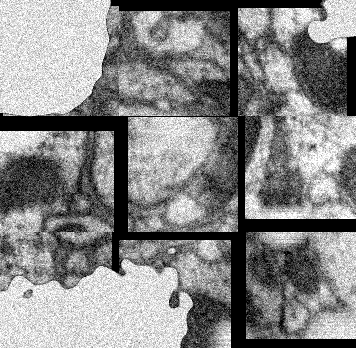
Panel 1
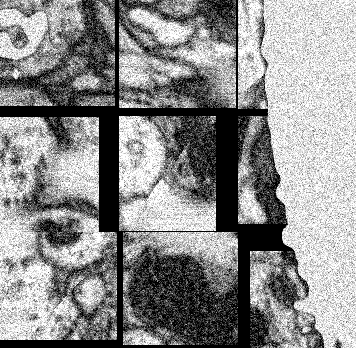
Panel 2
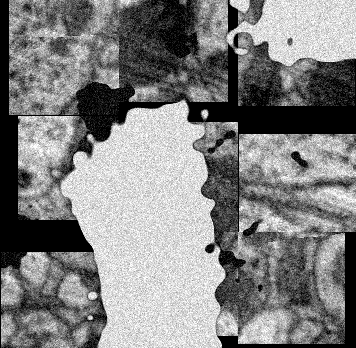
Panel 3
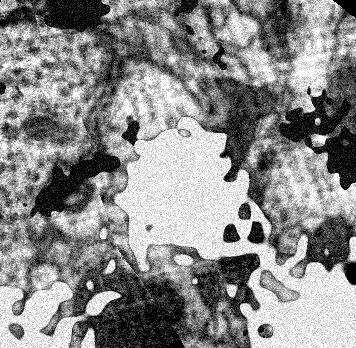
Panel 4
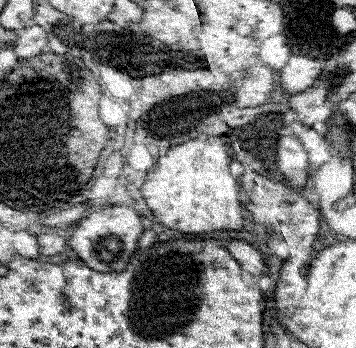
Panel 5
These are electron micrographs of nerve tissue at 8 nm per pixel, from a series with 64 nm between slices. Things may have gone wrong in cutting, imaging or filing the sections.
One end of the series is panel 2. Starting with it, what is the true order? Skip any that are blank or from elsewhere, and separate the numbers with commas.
2, 4, 1, 5, 3

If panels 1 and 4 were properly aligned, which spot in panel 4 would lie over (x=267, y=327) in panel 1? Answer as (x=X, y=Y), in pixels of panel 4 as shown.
(x=188, y=332)

